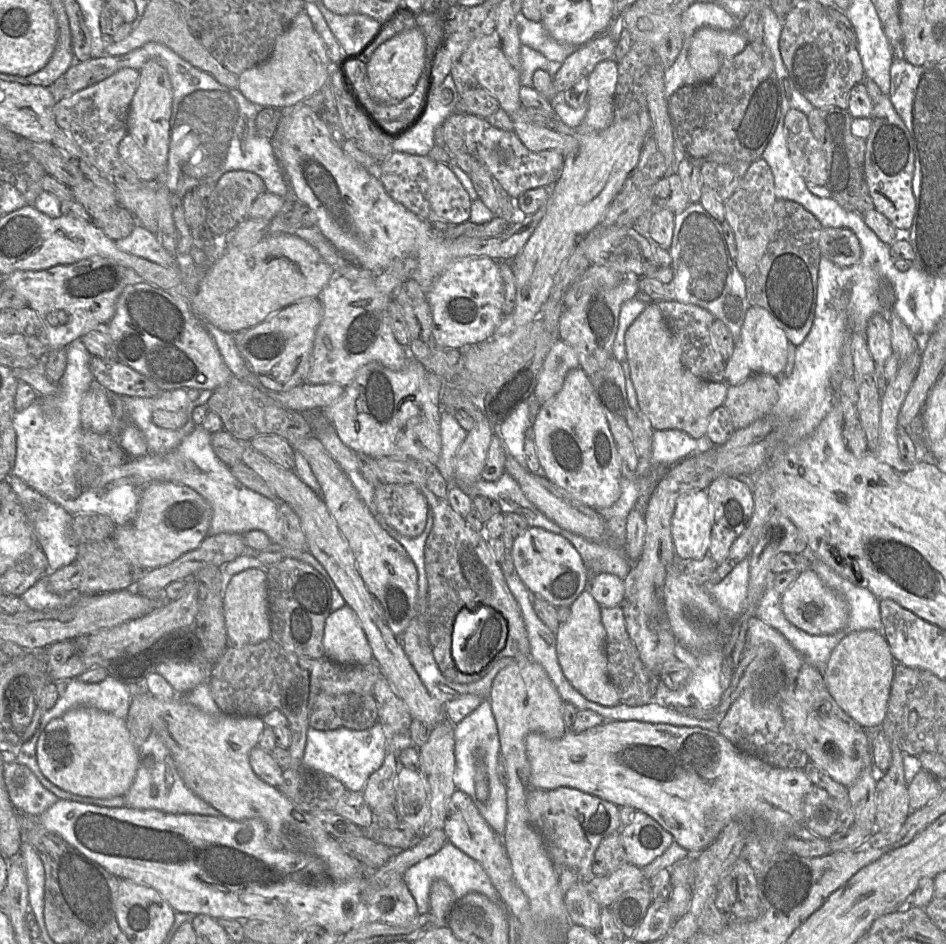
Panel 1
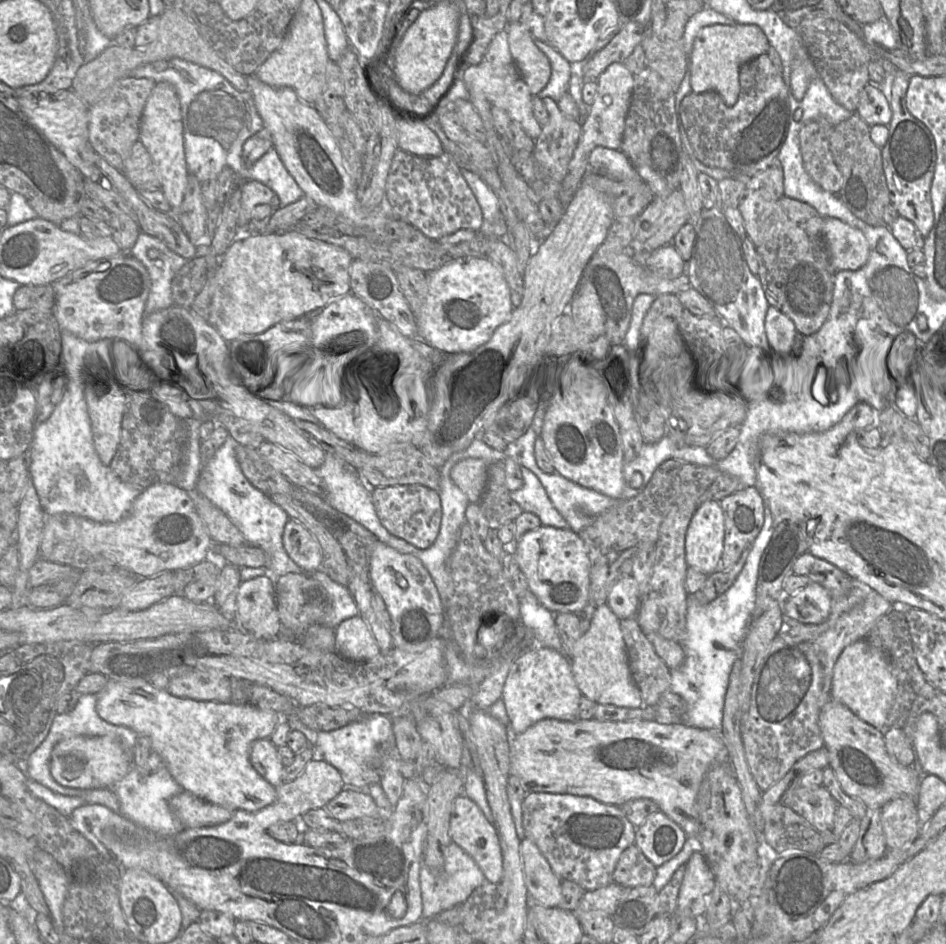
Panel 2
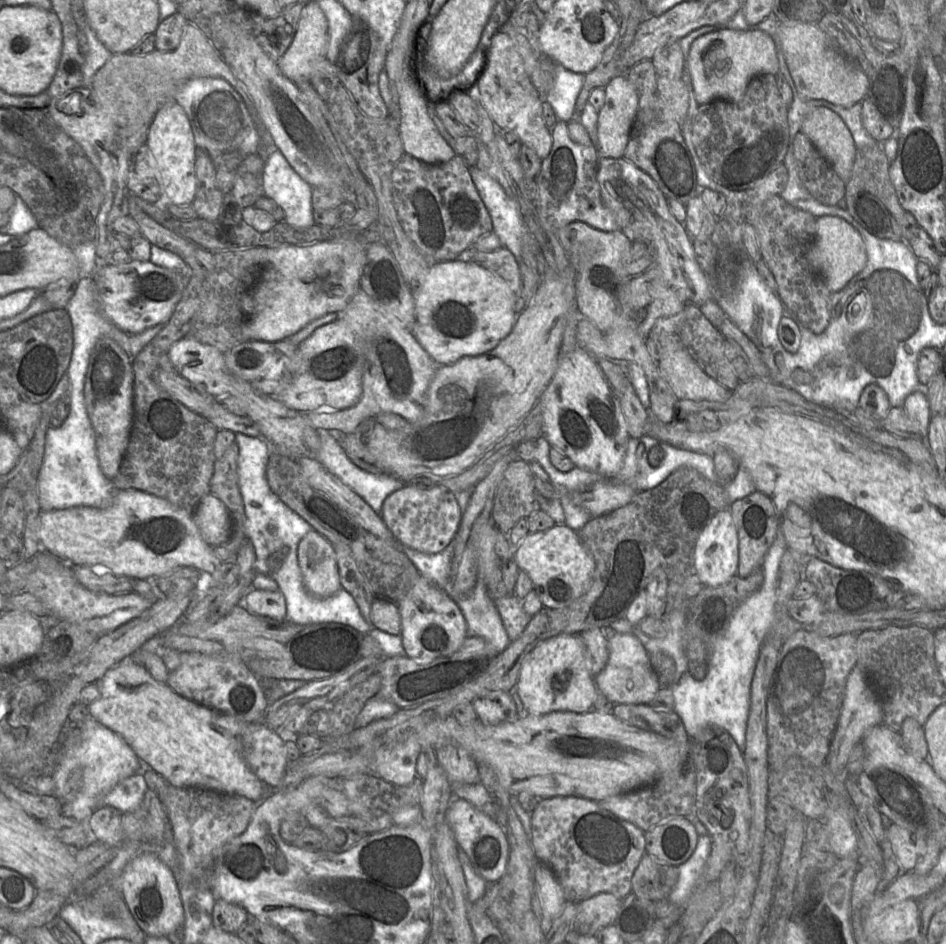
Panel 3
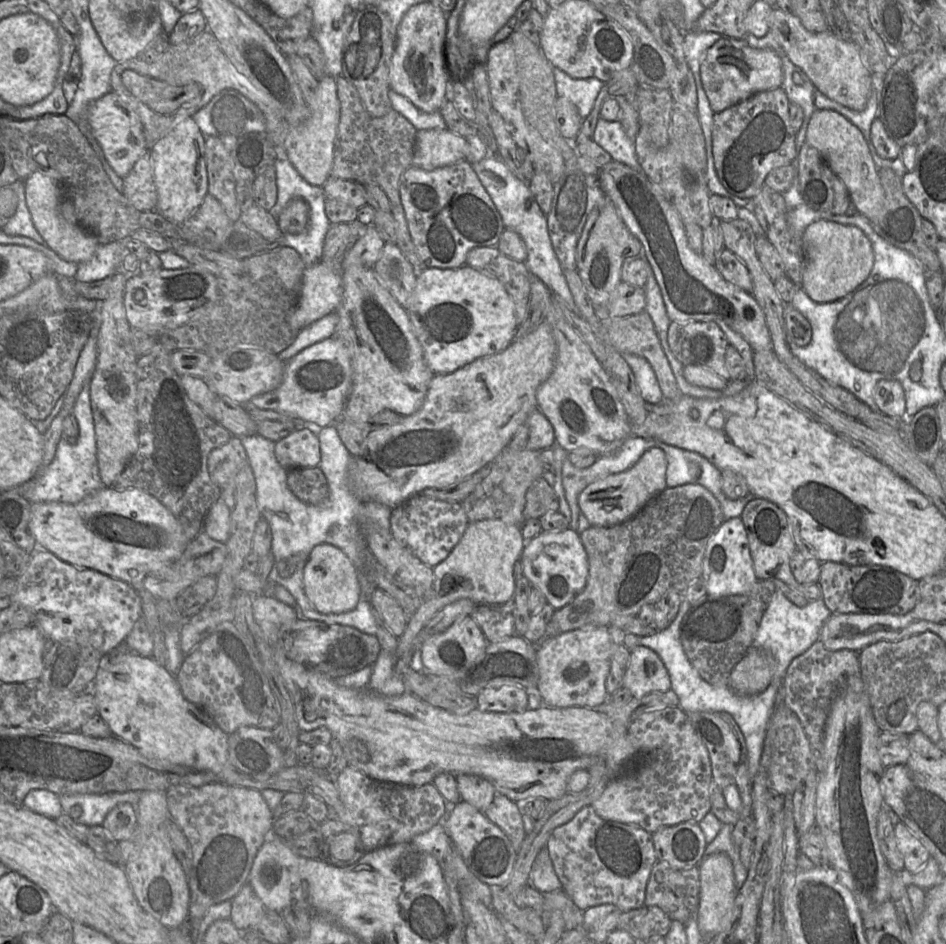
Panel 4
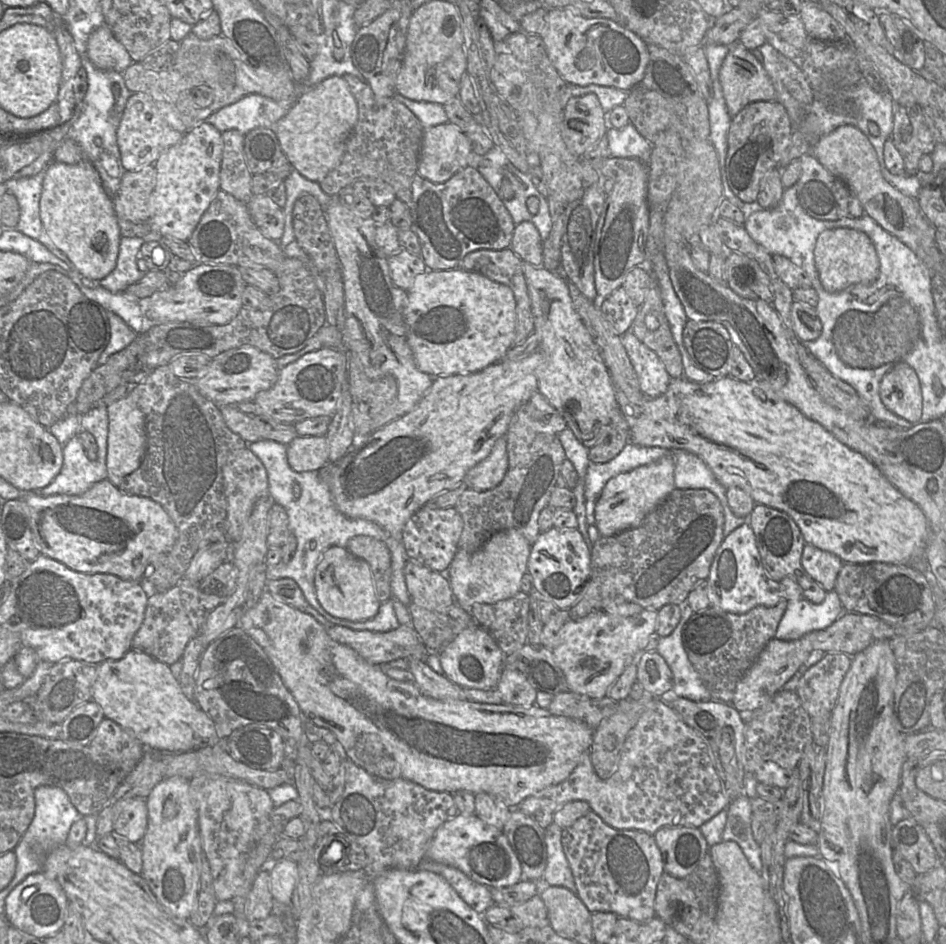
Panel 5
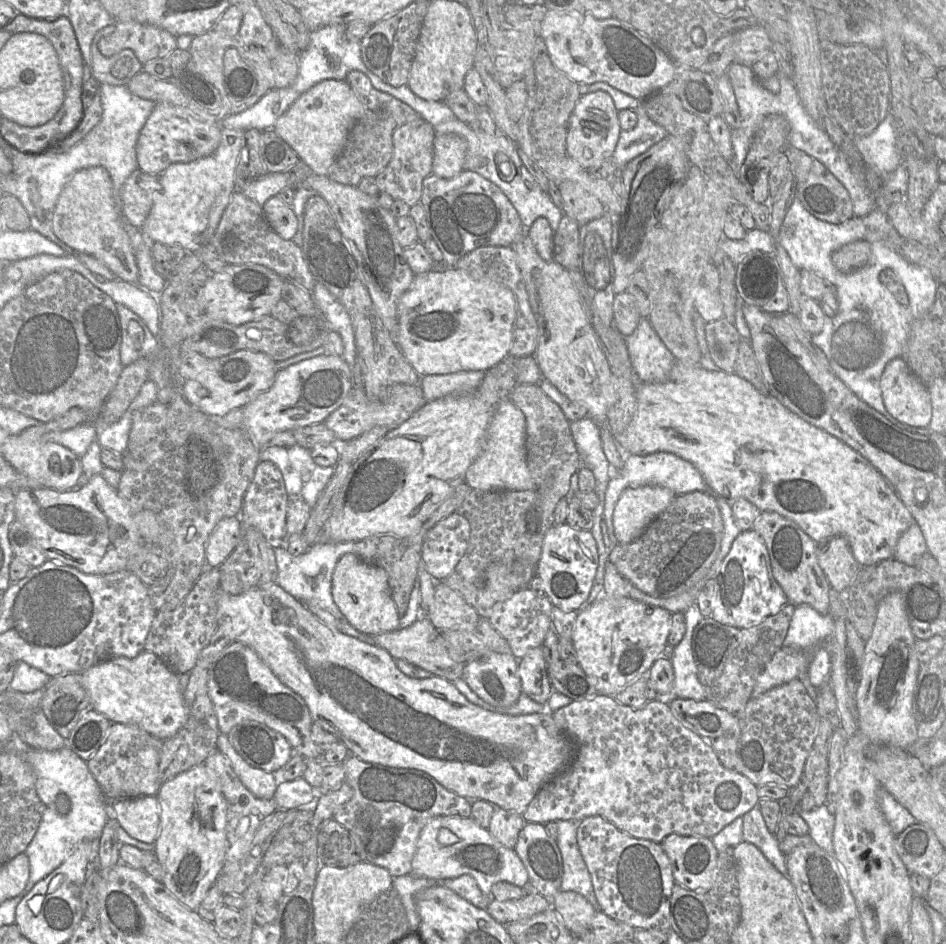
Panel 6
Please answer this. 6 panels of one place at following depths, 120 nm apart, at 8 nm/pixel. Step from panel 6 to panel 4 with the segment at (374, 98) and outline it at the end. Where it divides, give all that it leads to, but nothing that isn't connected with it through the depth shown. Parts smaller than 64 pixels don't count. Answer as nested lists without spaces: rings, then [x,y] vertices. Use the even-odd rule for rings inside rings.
[[[343,76],[336,77],[336,84],[340,101],[340,121],[330,177],[350,180],[363,185],[376,185],[386,193],[391,203],[391,214],[397,224],[395,244],[411,263],[414,273],[418,277],[426,267],[415,251],[400,198],[401,178],[404,172],[413,165],[418,130],[407,118],[393,109],[383,117],[372,117],[353,84]]]

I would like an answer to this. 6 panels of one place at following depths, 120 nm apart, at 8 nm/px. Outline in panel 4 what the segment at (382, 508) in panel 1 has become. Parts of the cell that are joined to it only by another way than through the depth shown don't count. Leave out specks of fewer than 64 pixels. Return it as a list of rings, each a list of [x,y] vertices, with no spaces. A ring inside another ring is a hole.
[[[417,494],[391,509],[390,532],[393,537],[431,568],[448,557],[468,525],[461,502],[446,502]]]

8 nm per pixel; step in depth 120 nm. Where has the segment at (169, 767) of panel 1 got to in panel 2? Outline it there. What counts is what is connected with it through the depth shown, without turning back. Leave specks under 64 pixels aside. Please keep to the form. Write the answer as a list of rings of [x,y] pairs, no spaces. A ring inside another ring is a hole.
[[[151,751],[146,765],[149,766],[149,775],[142,776],[142,774],[136,769],[133,768],[129,773],[116,785],[112,790],[116,793],[120,800],[120,809],[119,812],[134,821],[138,825],[155,832],[162,836],[172,836],[177,834],[182,830],[182,825],[174,817],[169,809],[169,800],[174,795],[184,791],[183,788],[175,781],[175,779],[170,774],[165,763],[163,762],[160,755],[154,751]]]

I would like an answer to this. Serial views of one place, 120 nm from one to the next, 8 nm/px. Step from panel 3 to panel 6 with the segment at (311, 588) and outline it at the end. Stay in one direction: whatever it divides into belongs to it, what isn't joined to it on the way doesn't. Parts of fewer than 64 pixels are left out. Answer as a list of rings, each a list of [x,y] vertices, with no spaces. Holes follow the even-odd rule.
[[[354,553],[340,557],[332,575],[332,597],[345,620],[367,636],[399,629],[400,613],[390,594],[385,569],[363,561]]]

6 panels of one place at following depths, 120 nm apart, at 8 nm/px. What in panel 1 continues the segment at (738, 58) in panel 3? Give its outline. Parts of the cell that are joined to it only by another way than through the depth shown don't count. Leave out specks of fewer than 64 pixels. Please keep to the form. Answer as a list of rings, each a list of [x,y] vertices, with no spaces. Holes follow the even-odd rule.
[[[711,27],[697,30],[688,53],[685,85],[712,80],[723,62],[740,54],[749,42],[742,31],[723,31]]]

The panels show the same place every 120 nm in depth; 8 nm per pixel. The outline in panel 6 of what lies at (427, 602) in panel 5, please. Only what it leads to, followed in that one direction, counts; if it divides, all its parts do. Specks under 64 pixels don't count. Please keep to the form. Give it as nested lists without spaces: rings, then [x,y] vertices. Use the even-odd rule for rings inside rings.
[[[437,582],[426,619],[438,630],[472,630],[482,617],[460,594]]]

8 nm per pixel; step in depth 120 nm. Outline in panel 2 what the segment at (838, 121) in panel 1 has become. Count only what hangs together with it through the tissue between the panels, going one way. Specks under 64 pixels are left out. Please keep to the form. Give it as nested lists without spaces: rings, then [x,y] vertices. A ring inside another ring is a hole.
[[[857,114],[827,129],[829,150],[843,177],[843,186],[837,194],[847,208],[860,220],[872,226],[885,226],[885,210],[891,205],[881,148],[871,139],[870,126]]]

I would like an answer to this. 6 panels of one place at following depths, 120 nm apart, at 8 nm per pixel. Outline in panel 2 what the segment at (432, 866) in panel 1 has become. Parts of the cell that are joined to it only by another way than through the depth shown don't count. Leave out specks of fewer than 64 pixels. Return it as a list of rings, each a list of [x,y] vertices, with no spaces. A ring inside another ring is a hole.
[[[453,842],[444,850],[444,865],[441,872],[436,873],[422,864],[419,880],[424,920],[429,920],[442,911],[463,904],[476,888],[488,882],[474,860]]]

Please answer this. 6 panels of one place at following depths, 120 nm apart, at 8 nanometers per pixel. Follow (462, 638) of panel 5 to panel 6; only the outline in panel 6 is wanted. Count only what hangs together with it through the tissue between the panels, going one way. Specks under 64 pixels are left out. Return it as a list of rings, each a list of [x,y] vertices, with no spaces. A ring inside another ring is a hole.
[[[492,653],[466,663],[461,679],[487,703],[511,706],[522,694],[518,662],[512,654]]]

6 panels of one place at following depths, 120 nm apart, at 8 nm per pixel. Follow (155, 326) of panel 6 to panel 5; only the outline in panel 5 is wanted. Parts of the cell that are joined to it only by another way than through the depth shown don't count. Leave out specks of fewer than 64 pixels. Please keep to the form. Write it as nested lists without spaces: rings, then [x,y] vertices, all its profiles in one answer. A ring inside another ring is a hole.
[[[102,286],[80,287],[80,290],[108,312],[113,312],[121,317],[136,333],[143,333],[154,325],[145,318],[139,303],[140,299],[130,298],[123,291],[111,292]]]

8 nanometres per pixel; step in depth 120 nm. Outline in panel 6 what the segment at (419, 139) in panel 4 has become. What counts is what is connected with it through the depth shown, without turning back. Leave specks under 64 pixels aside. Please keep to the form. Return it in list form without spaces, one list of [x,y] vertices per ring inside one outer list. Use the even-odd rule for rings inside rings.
[[[436,134],[432,174],[451,179],[463,170],[467,153],[466,141],[455,134]]]

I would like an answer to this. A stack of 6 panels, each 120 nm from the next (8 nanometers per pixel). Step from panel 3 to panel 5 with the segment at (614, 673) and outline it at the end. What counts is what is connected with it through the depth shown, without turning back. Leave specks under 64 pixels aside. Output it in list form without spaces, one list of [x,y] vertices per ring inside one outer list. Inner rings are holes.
[[[643,651],[637,662],[637,680],[646,694],[653,698],[668,698],[673,688],[673,676],[664,658],[656,651]]]

